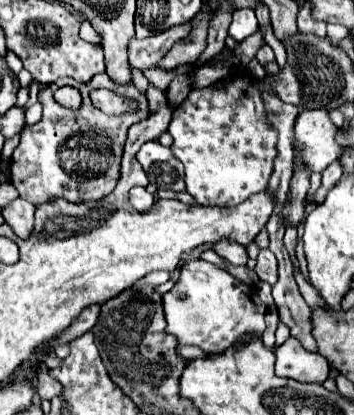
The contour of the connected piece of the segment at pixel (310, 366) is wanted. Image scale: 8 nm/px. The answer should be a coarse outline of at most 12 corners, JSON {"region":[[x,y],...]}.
{"region":[[293,336],[275,348],[277,376],[323,384],[331,372],[321,354]]}

